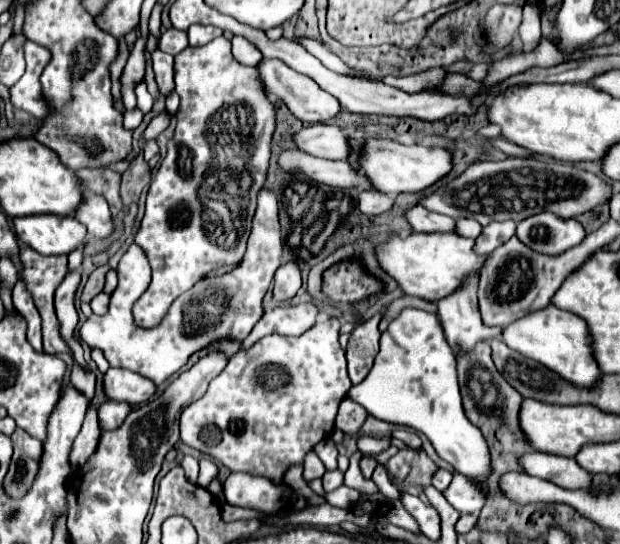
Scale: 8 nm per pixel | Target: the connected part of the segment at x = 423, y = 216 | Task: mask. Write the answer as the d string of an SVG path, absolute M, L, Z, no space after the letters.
M415 205L415 207L407 209L405 219L413 227L413 231L421 231L421 233L453 231L455 229L455 219L451 219L447 215L441 215L441 213L425 211L421 205Z

